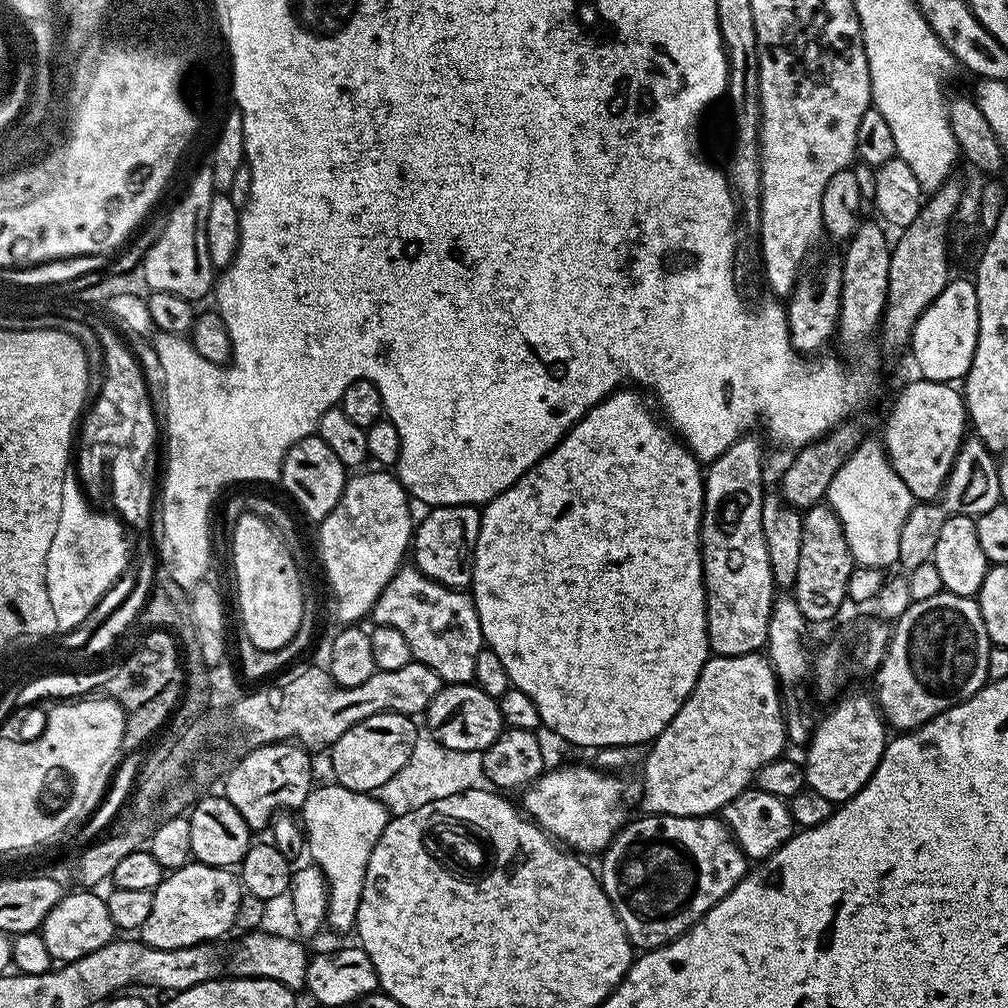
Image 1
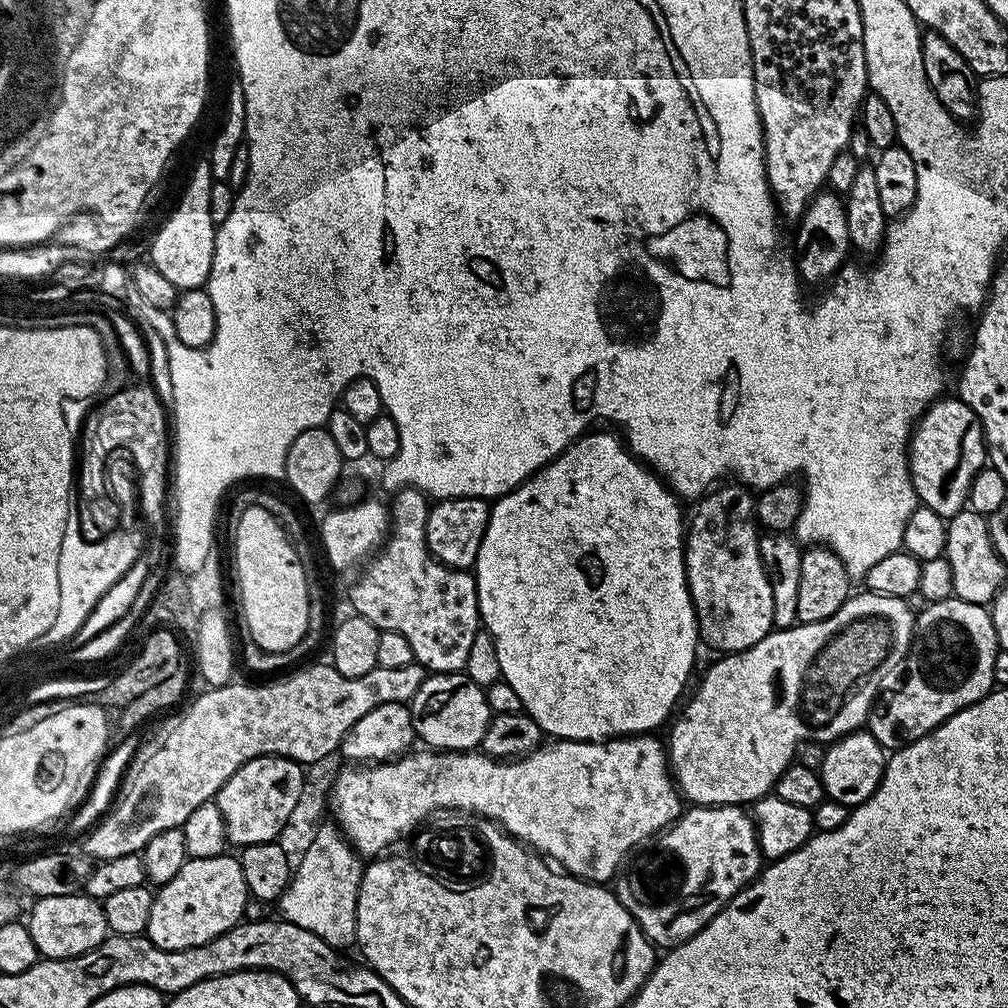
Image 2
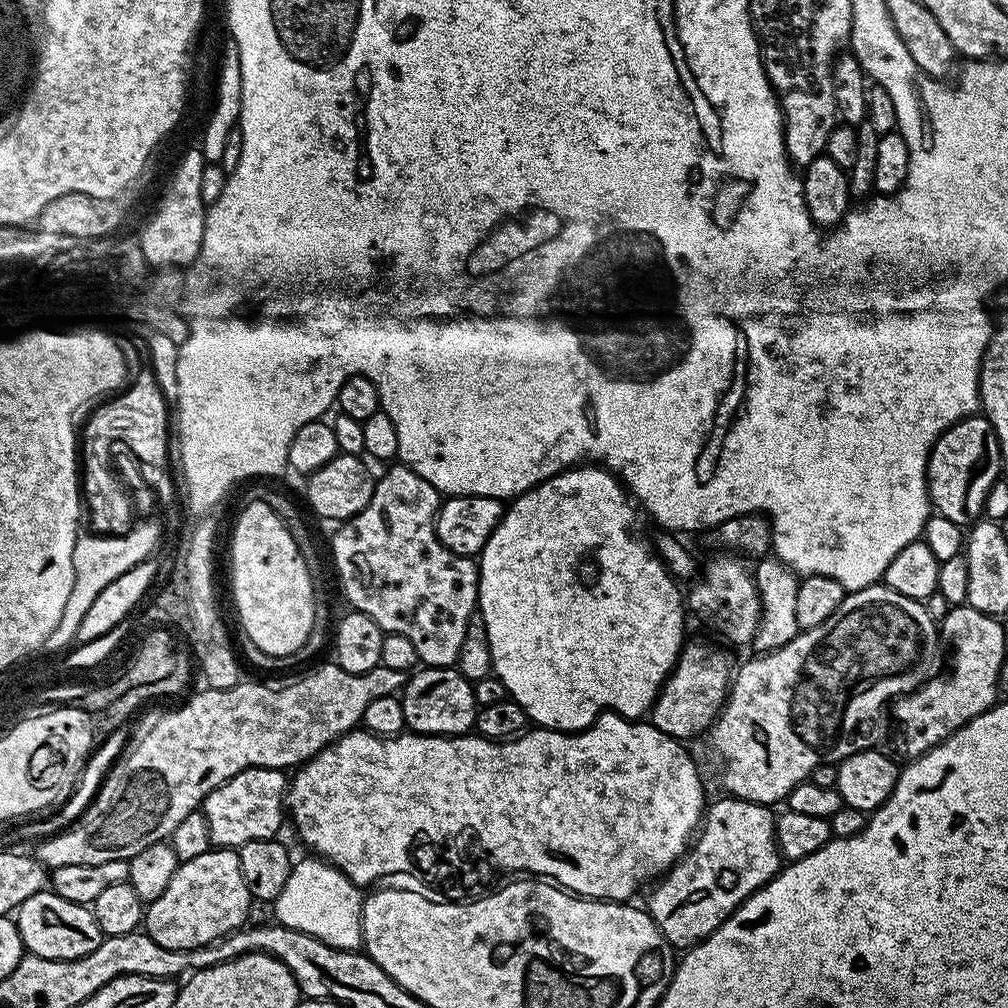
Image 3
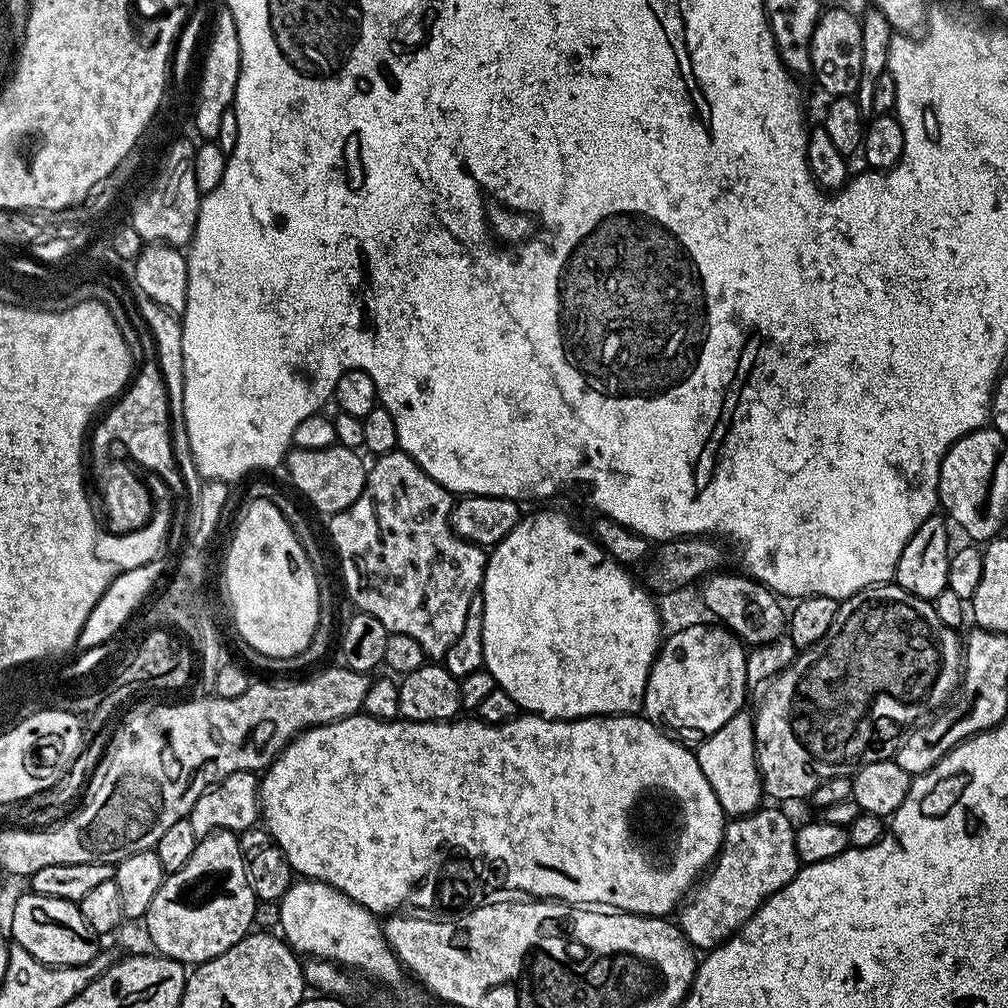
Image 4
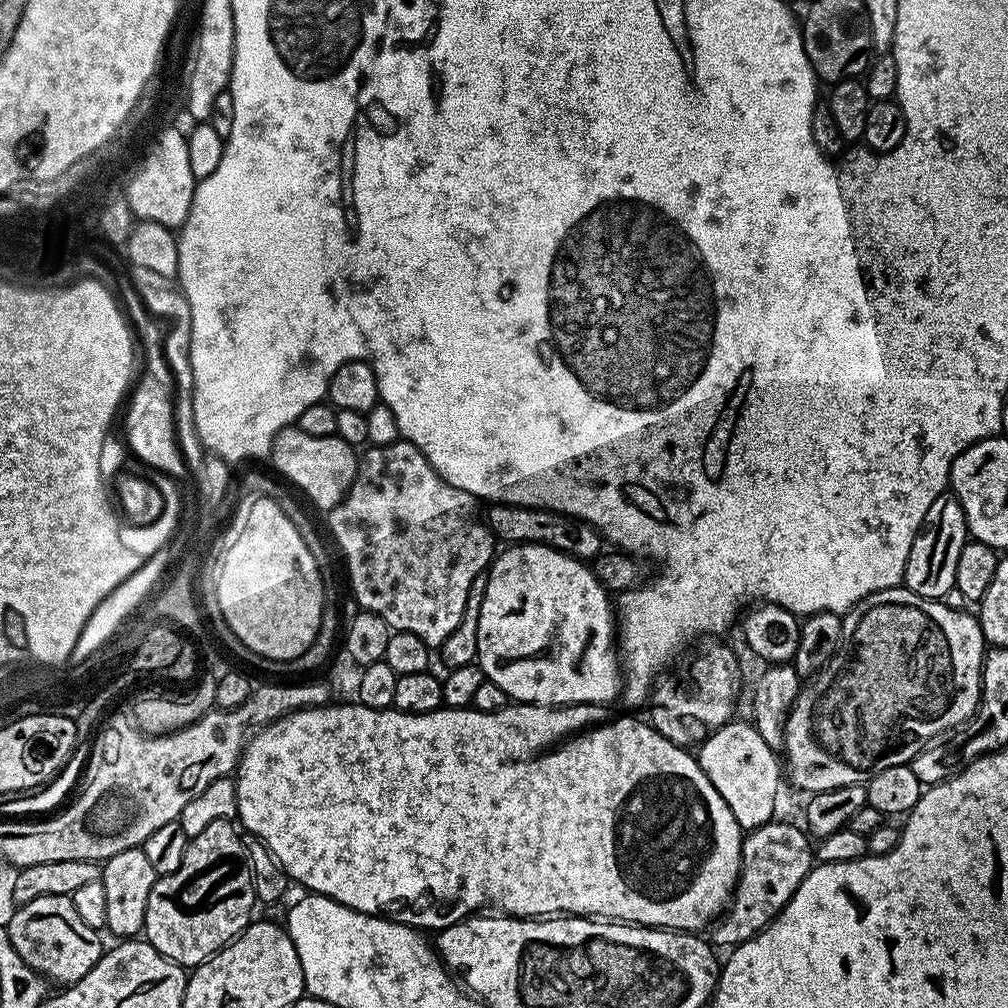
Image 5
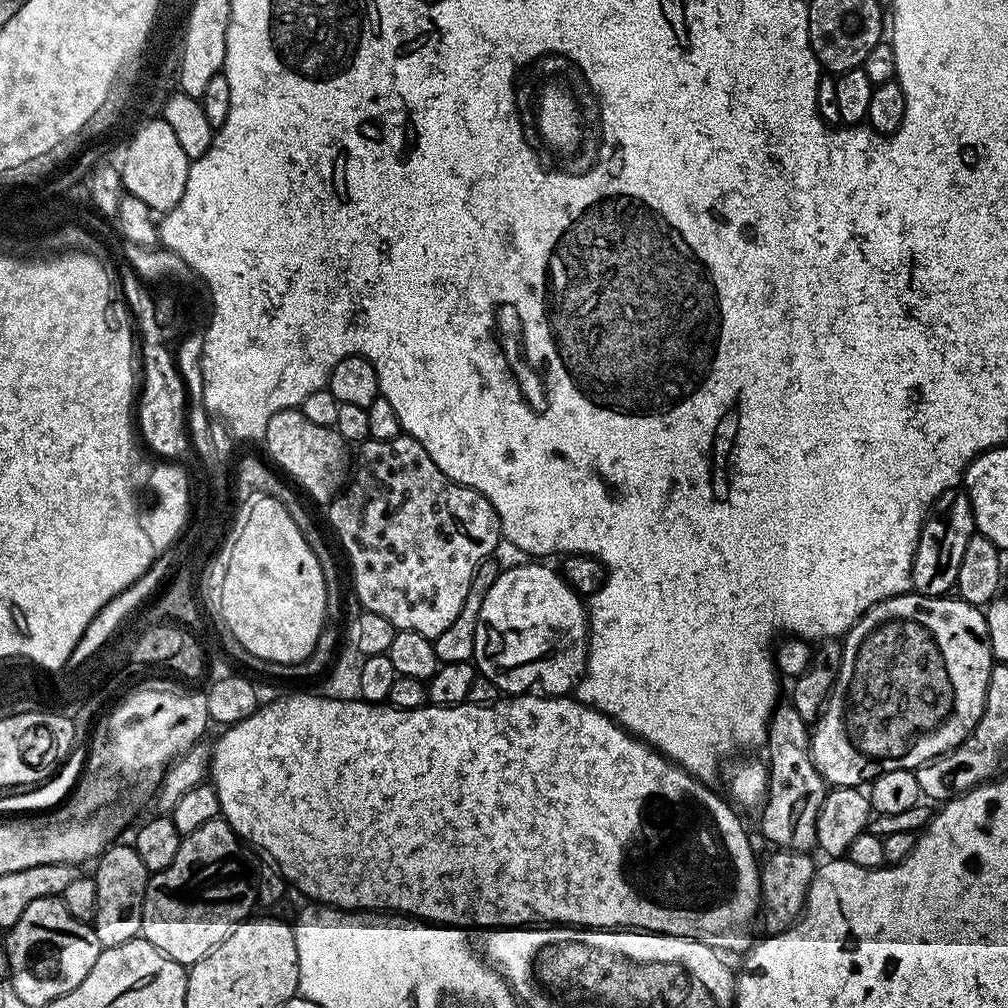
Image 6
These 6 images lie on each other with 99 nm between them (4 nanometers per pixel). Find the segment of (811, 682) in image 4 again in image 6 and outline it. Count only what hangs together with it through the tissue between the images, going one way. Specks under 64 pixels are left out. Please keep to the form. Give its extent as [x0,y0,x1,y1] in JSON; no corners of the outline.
[810,594,993,789]

